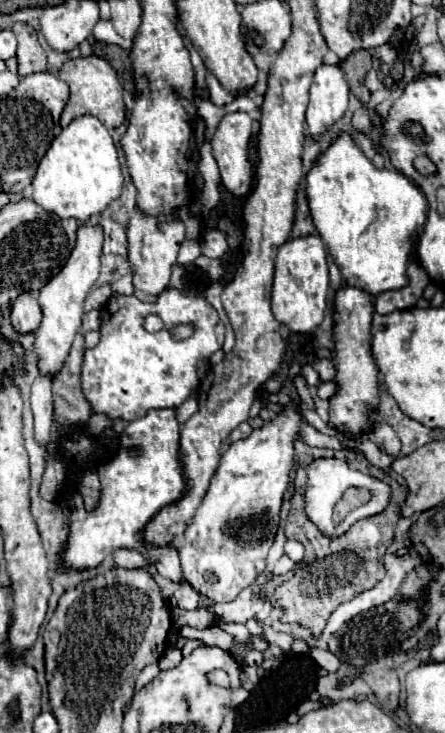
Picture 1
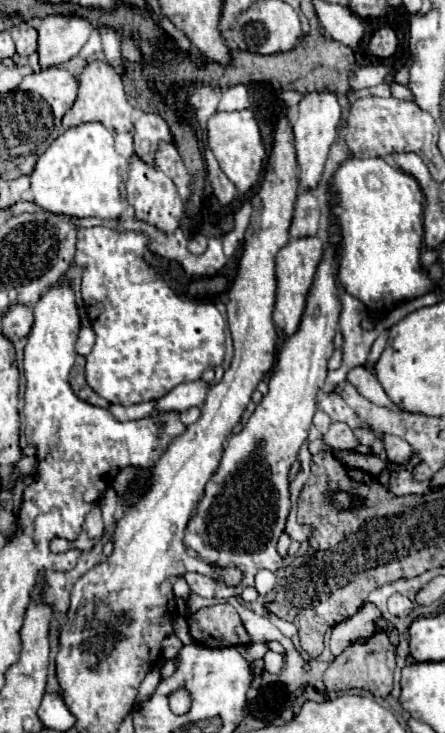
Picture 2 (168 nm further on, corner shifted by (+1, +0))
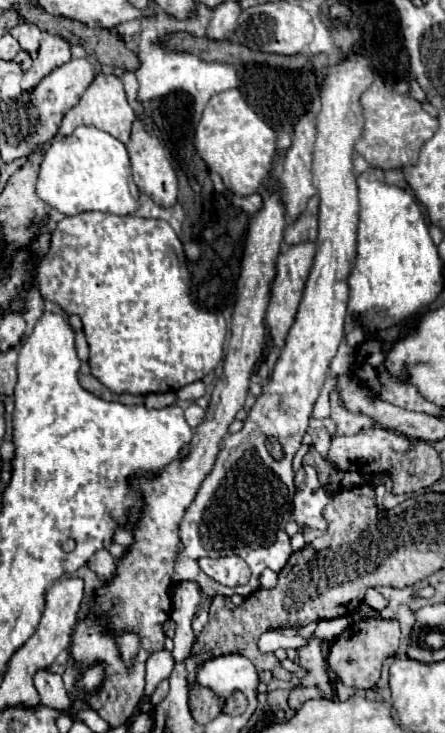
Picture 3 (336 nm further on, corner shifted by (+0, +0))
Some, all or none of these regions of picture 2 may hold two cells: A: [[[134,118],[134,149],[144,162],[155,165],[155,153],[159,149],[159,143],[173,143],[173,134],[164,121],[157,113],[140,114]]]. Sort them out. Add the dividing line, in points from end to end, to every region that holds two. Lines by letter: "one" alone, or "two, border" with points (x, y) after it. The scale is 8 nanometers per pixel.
A: one

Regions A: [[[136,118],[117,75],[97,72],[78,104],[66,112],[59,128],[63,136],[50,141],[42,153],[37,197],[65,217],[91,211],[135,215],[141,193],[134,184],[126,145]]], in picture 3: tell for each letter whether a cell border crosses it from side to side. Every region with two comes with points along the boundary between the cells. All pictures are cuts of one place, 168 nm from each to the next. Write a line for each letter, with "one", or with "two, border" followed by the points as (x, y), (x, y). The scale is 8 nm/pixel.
A: two, border (63, 136), (71, 133), (81, 124), (94, 125), (110, 133), (125, 145)

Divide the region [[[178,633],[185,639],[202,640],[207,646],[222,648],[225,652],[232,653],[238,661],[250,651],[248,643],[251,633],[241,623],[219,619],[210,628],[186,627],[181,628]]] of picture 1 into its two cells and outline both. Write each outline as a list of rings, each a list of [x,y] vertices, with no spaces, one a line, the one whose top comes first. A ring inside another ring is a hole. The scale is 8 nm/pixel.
[[[219,619],[215,621],[214,626],[218,626],[218,628],[221,628],[221,630],[228,632],[230,636],[233,636],[232,655],[235,659],[240,661],[242,656],[250,651],[248,643],[249,639],[251,639],[251,633],[244,624]]]
[[[211,625],[210,628],[204,629],[186,627],[181,628],[178,633],[183,635],[185,639],[202,640],[207,646],[222,648],[225,652],[232,653],[233,636],[230,636],[228,632],[221,630],[218,626]]]

